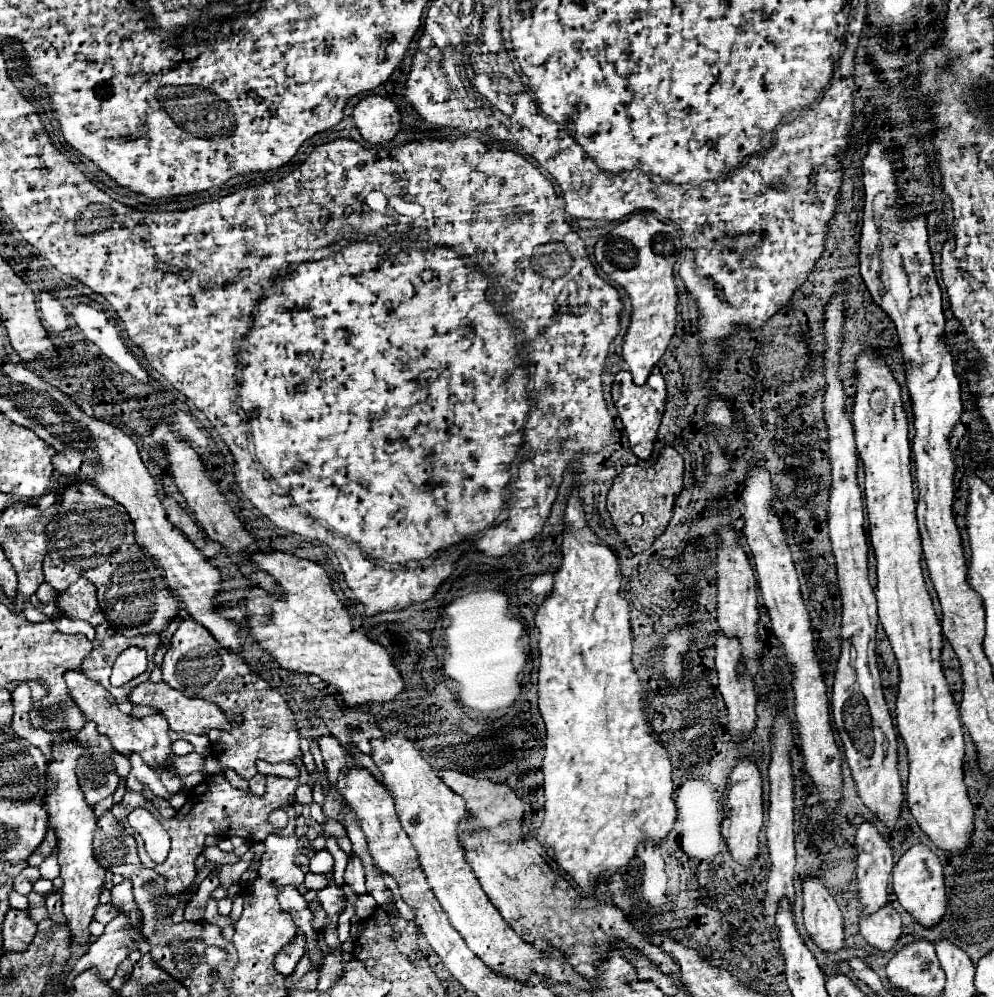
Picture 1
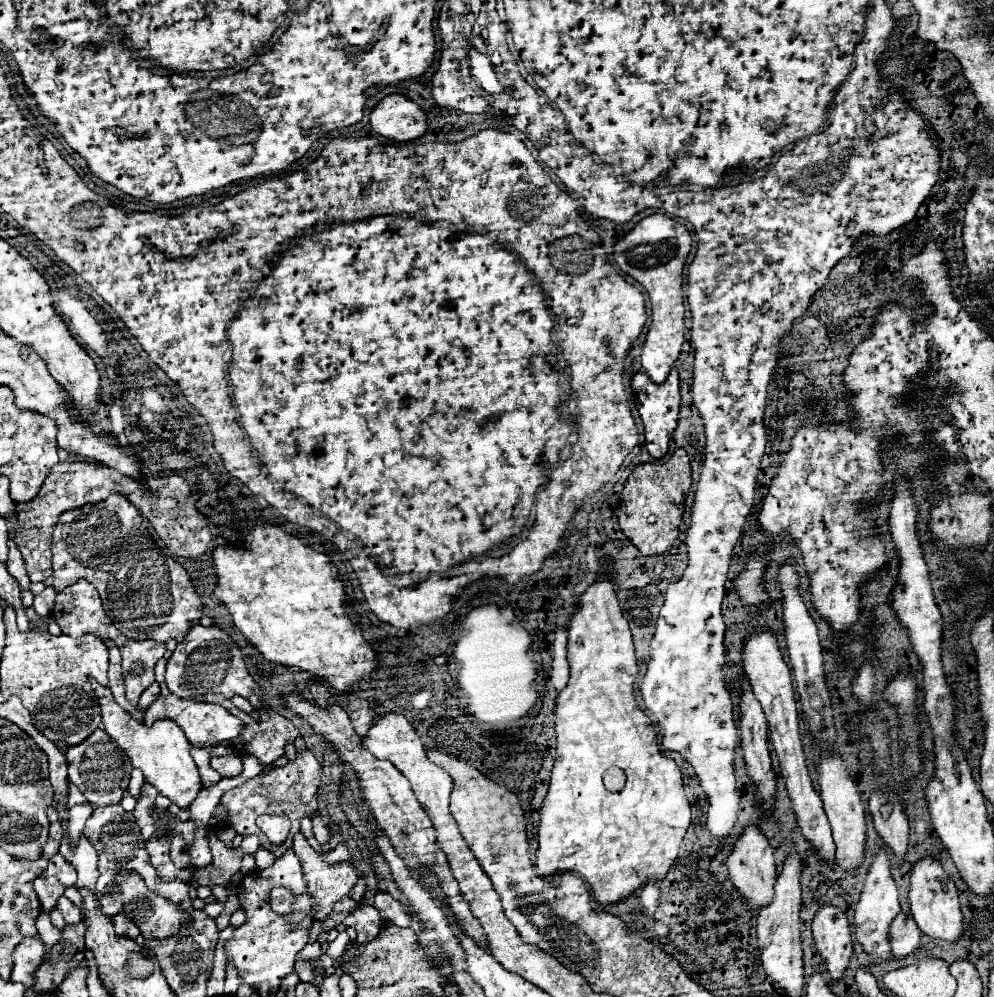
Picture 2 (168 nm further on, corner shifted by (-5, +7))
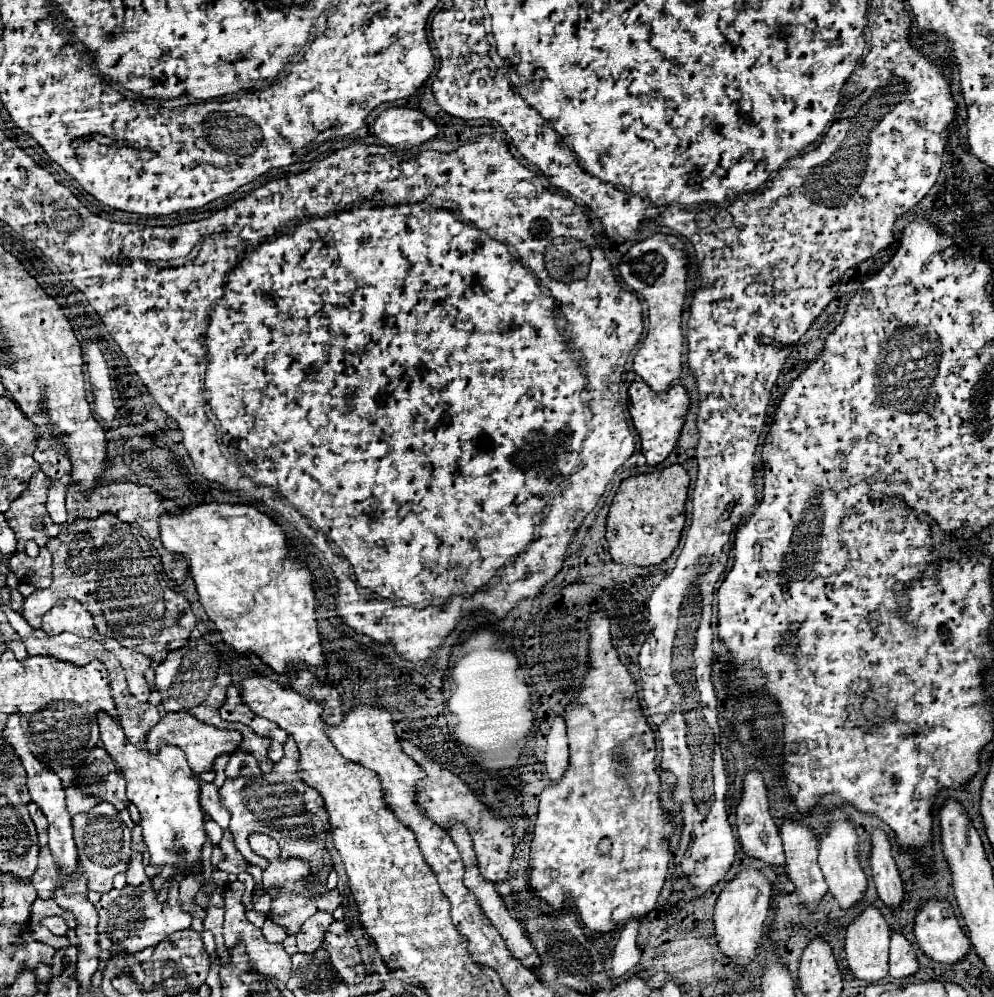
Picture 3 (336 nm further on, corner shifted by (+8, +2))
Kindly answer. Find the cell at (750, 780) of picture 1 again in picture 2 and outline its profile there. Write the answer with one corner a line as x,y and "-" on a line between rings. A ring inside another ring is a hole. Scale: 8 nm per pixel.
750,823
744,827
744,831
736,837
736,845
726,861
728,865
728,871
732,875
732,883
734,887
742,893
742,897
748,899
748,903
754,907
754,909
760,909
764,907
766,903
772,901
772,887
774,887
774,881
776,881
776,863
774,863
774,855
772,855
772,847
766,839
766,835
760,831
760,827
756,823

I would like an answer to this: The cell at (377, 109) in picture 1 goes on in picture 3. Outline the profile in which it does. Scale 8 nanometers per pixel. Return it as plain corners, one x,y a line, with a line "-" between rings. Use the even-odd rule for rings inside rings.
389,108
373,126
375,138
393,148
419,146
439,134
435,120
415,108

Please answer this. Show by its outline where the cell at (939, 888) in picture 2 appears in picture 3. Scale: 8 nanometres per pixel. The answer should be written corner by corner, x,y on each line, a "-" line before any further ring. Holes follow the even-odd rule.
929,900
915,918
915,938
919,948
935,962
963,962
971,950
971,942
959,926
949,902

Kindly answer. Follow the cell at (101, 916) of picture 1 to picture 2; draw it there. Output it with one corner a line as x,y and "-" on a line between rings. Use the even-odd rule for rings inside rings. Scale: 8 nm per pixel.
120,911
120,913
114,917
114,921
116,921
116,935
126,935
126,937
130,937
130,939
136,939
136,937
140,935
140,929
126,917
124,911

